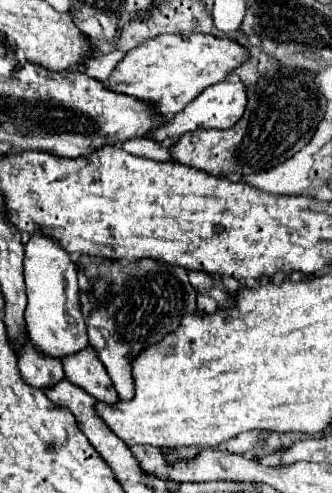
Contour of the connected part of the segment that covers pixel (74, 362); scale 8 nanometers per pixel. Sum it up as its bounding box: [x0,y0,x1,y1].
[63,346,119,404]

